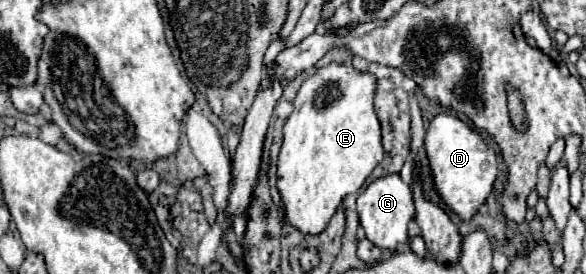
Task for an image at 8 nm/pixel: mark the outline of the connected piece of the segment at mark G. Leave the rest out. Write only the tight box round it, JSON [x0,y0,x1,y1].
[357,174,415,252]

